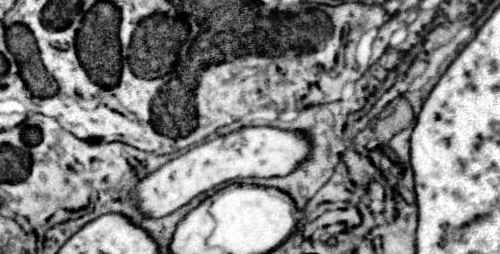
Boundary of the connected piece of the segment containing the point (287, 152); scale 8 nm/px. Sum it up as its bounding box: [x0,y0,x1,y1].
[136,127,312,217]

